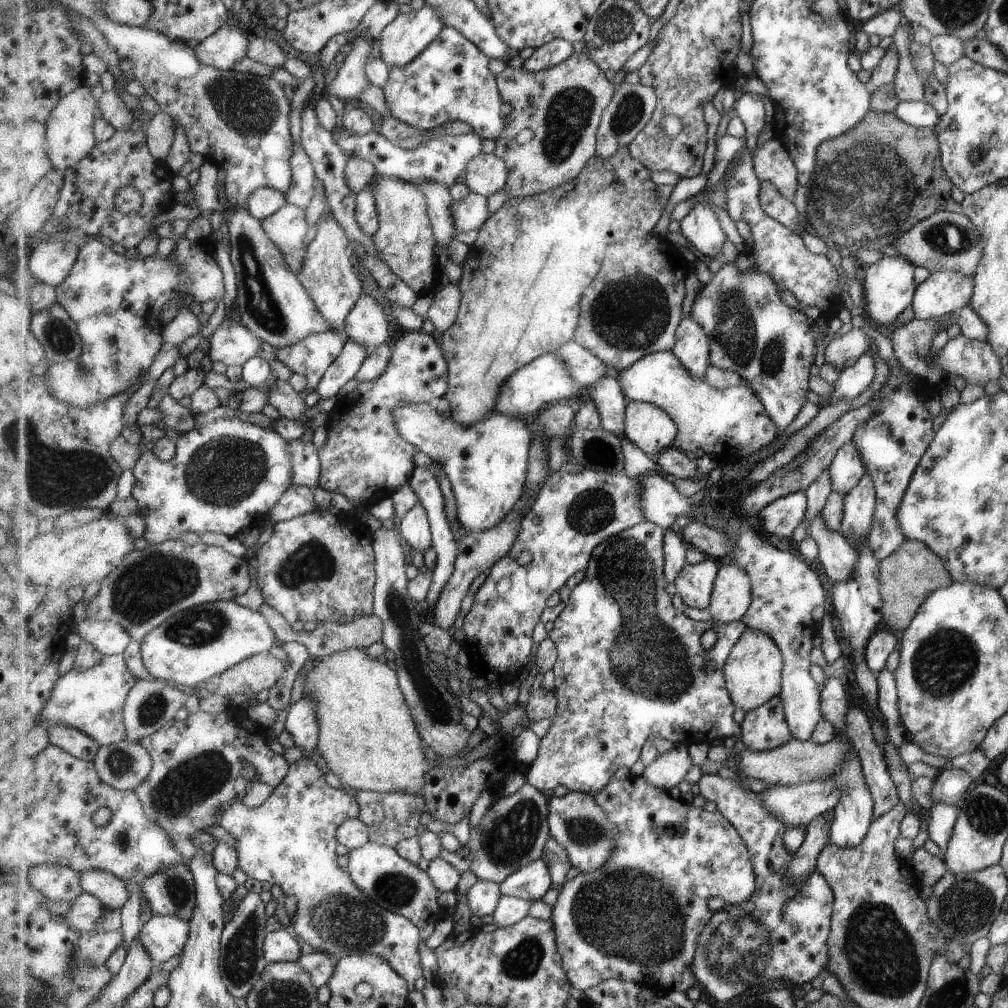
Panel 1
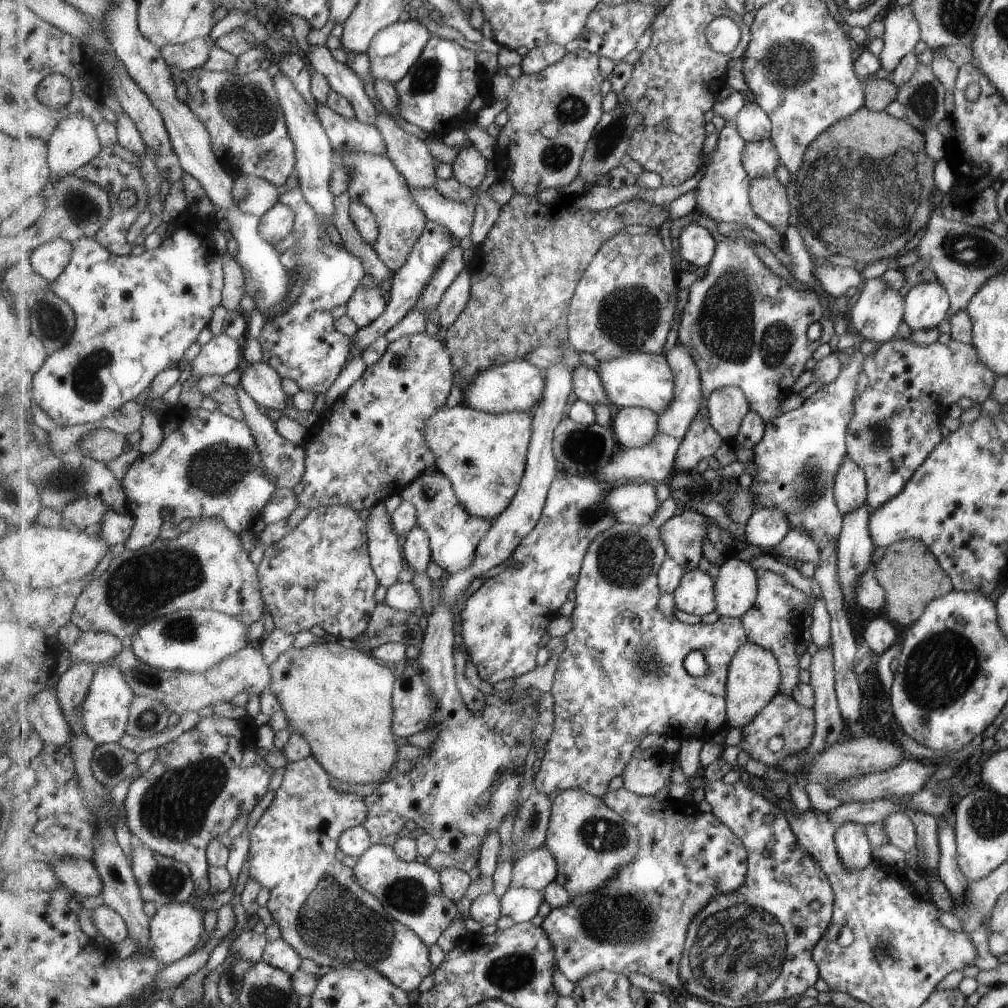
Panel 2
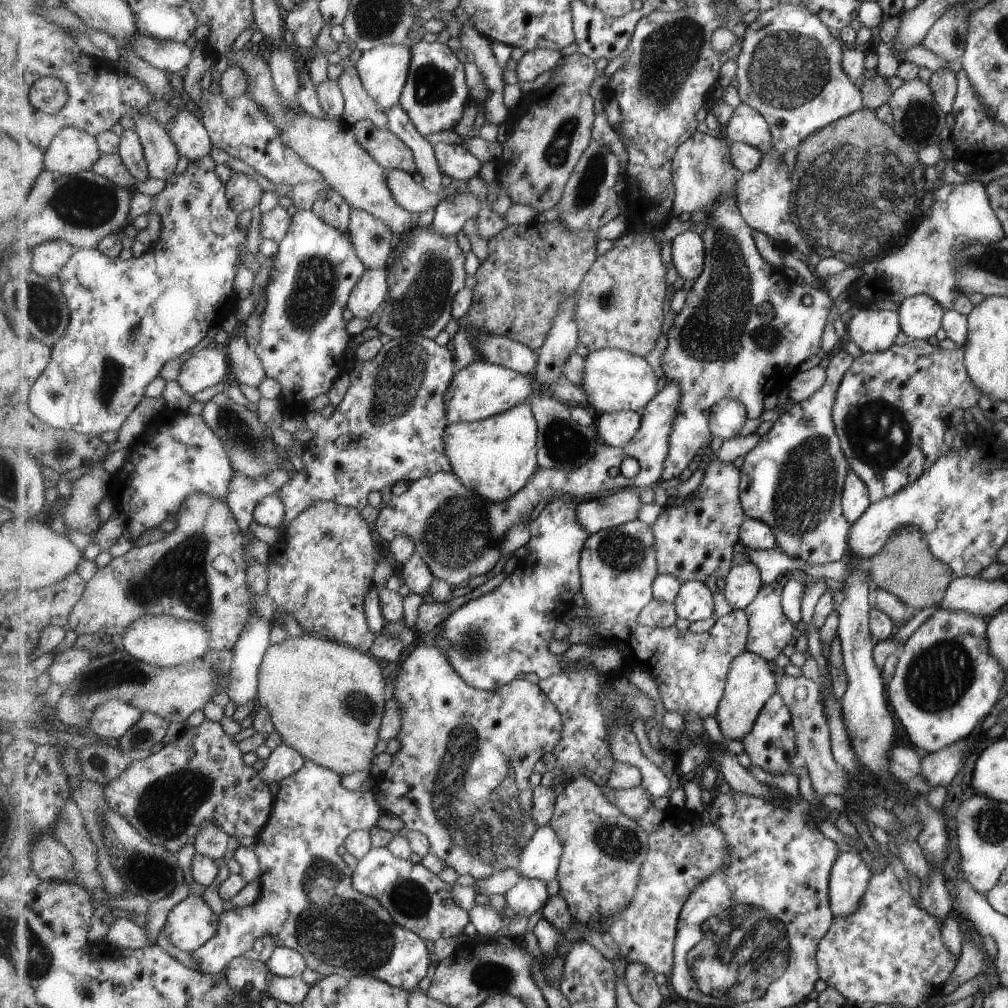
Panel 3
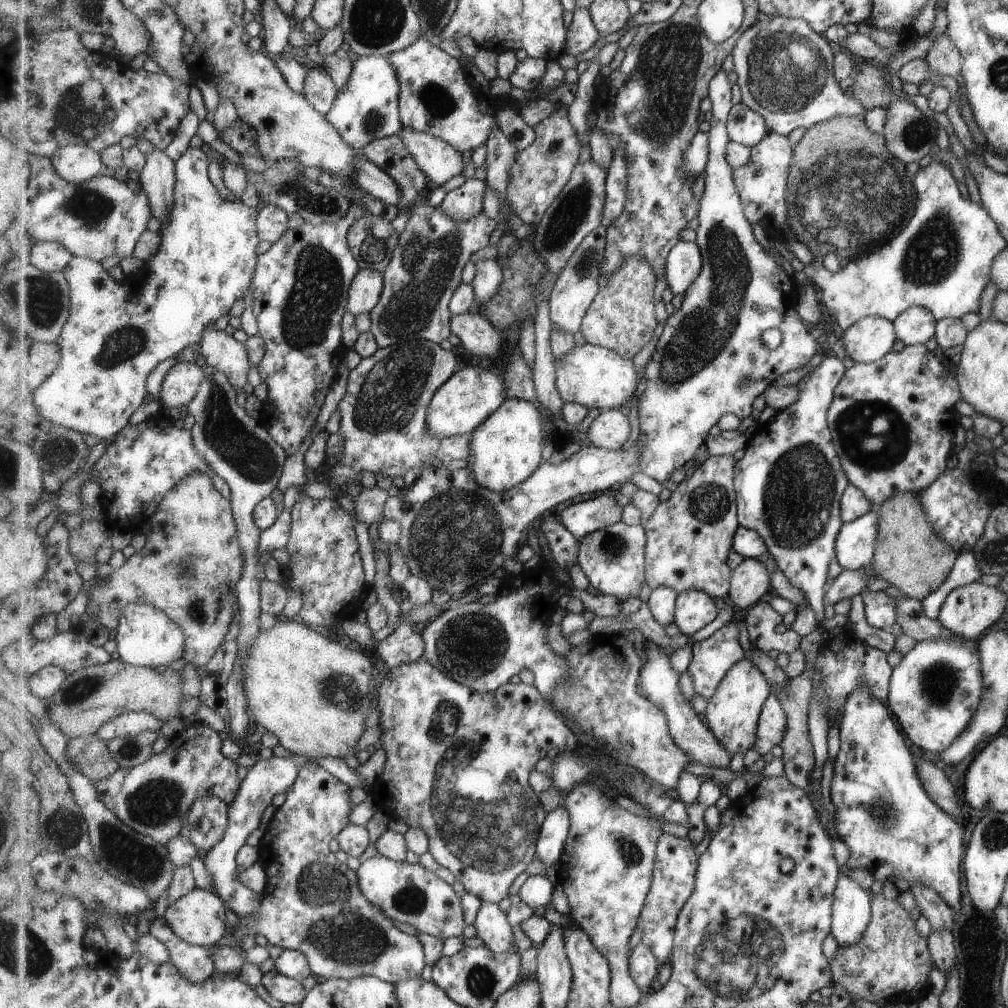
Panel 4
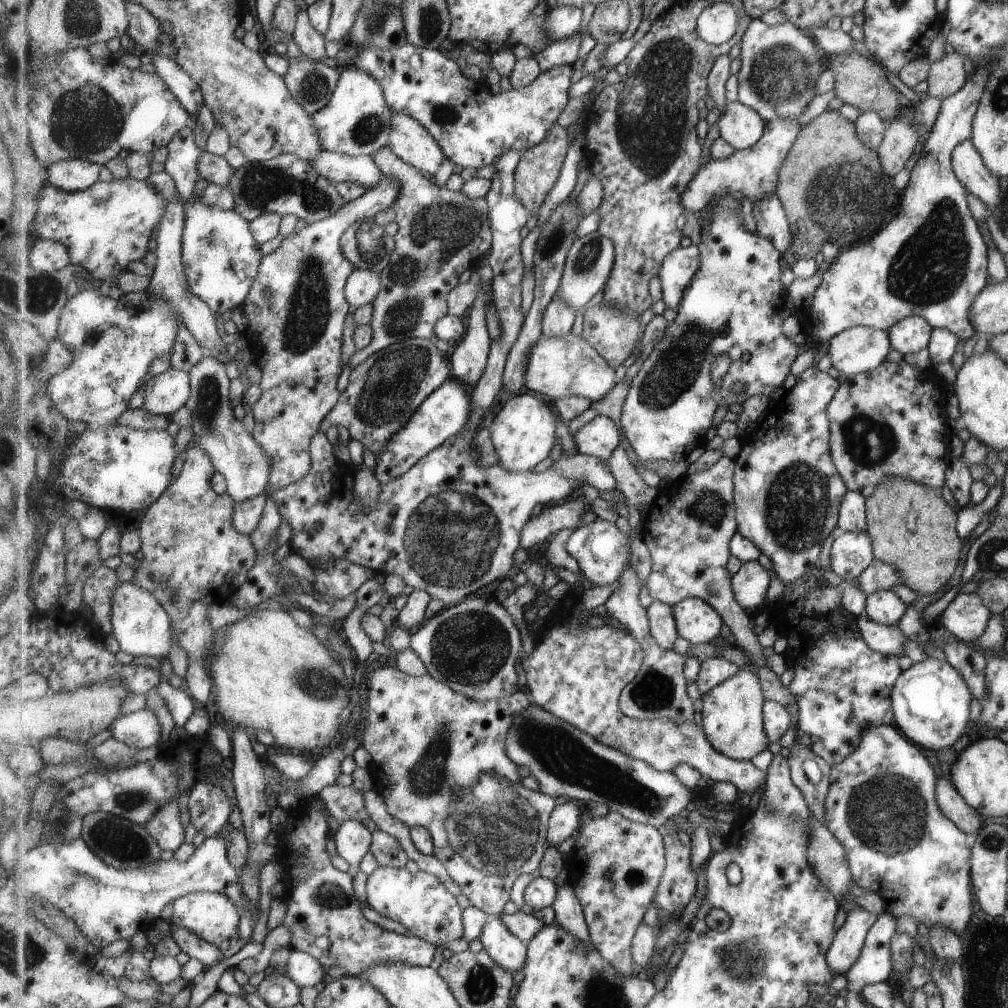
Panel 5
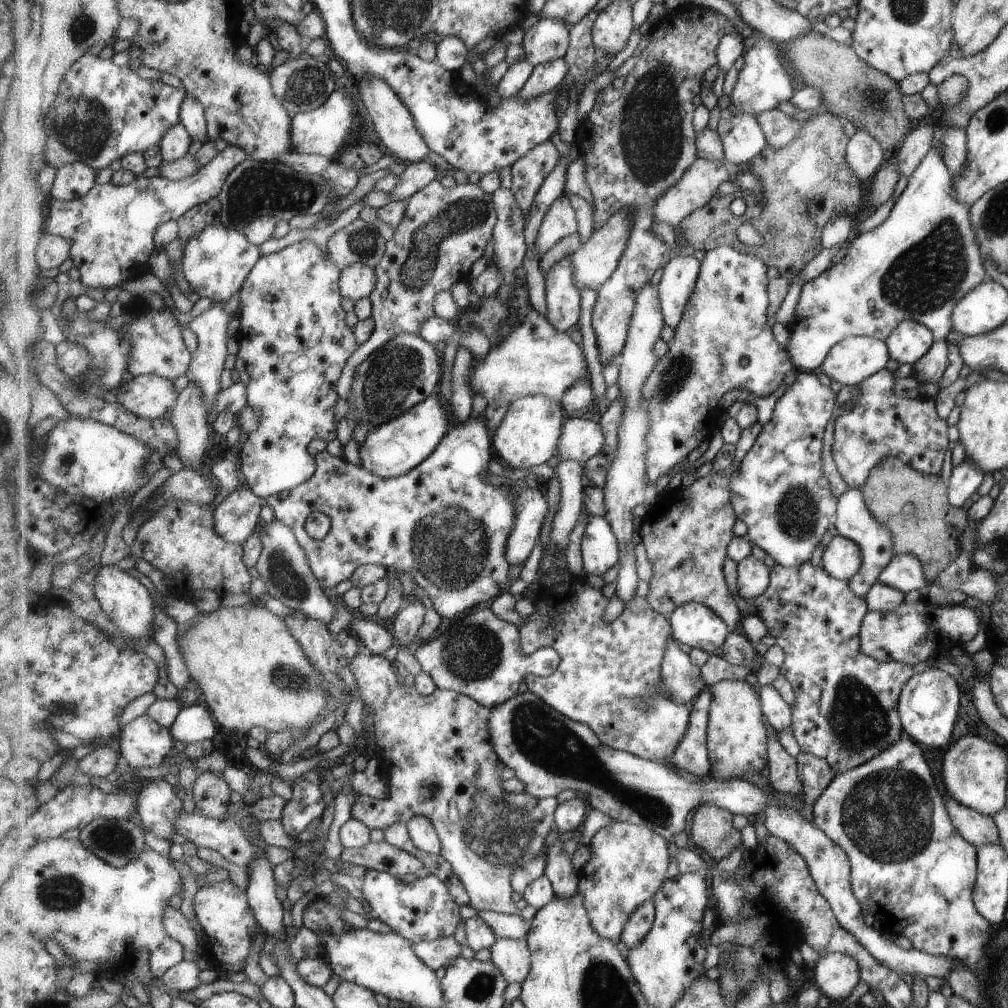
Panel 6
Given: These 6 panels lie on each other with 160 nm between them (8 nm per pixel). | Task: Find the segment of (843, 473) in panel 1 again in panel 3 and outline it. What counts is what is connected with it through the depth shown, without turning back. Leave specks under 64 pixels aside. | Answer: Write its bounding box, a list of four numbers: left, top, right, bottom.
[840,469,871,525]

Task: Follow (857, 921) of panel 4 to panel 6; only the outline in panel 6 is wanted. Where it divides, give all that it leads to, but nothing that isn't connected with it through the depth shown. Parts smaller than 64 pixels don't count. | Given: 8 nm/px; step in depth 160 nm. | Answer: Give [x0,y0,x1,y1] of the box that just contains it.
[813,952,858,1002]

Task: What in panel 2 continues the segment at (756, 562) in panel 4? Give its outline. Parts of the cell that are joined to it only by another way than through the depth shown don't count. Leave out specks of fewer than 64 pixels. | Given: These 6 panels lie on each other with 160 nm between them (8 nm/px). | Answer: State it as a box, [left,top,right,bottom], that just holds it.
[716,557,759,617]

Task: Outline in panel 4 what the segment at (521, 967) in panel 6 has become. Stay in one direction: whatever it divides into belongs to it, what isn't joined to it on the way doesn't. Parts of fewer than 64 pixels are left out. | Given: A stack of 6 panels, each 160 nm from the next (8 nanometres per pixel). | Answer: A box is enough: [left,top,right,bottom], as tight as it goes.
[474,902,515,954]

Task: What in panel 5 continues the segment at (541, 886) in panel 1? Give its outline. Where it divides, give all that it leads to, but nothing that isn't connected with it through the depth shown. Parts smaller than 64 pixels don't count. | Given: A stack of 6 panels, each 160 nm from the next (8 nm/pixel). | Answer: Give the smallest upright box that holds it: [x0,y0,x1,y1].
[548,801,583,848]

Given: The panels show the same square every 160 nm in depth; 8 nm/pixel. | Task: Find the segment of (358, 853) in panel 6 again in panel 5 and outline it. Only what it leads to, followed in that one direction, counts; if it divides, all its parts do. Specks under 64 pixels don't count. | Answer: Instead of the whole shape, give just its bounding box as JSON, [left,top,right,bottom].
[371,831,409,868]

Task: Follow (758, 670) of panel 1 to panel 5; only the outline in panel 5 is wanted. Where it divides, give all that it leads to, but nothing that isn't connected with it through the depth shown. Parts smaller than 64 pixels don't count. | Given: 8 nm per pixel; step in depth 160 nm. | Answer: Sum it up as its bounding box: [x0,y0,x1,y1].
[702,665,769,761]

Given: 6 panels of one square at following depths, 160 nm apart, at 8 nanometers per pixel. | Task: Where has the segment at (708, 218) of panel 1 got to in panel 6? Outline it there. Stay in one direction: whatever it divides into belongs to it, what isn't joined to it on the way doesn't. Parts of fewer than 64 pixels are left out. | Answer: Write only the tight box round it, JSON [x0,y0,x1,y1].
[658,250,702,329]

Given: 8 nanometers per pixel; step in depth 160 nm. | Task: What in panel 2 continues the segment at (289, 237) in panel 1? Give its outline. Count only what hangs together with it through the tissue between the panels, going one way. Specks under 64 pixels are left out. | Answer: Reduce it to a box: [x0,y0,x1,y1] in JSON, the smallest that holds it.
[260,200,296,244]

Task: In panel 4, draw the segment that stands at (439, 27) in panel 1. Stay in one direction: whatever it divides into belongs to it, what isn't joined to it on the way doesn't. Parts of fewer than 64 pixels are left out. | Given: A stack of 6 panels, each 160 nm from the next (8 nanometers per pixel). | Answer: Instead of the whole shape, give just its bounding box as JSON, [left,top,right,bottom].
[326,55,404,152]

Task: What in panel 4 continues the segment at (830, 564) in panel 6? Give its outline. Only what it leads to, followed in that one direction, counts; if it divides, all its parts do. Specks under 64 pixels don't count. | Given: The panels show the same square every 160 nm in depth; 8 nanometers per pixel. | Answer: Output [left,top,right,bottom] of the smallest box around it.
[836,508,880,571]

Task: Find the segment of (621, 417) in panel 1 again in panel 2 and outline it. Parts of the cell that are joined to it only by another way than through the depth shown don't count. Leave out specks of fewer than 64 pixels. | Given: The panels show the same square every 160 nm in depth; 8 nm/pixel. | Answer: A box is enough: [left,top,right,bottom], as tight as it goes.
[573,364,612,406]

